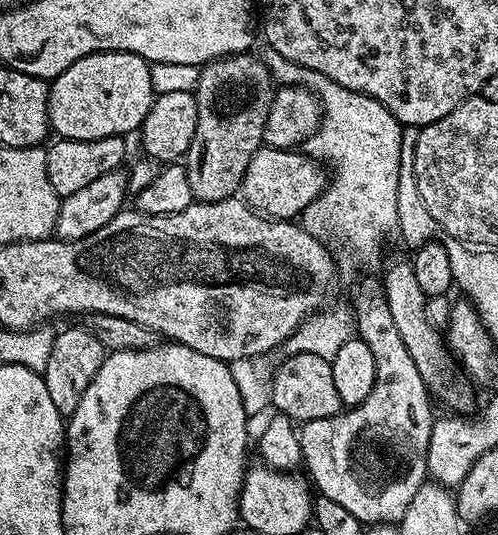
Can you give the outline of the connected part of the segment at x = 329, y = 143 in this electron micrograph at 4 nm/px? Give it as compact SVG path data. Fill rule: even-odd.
M272 51L266 54L263 60L269 66L274 82L281 85L304 85L306 89L312 89L316 93L321 103L321 121L317 130L305 140L303 149L308 156L326 166L331 176L325 190L301 214L300 224L313 237L318 237L333 247L342 245L365 261L379 256L385 236L397 229L400 157L395 157L393 147L393 153L387 153L387 157L383 157L379 163L361 163L353 147L357 145L353 143L353 139L357 139L355 135L367 133L373 129L373 125L381 123L381 119L377 117L383 117L383 103L373 97L359 99L359 93L327 79L314 69L291 63L283 59L283 55ZM353 99L359 99L361 103L355 103Z

